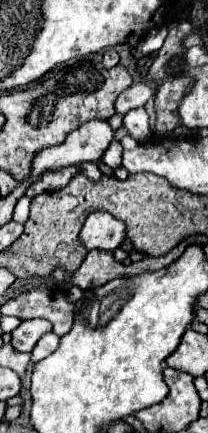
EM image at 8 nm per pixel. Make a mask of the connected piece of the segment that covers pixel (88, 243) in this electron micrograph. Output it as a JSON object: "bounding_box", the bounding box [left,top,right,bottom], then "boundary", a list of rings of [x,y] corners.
{"bounding_box":[80,212,126,252],"boundary":[[[94,212],[86,218],[80,240],[88,250],[100,248],[114,252],[126,240],[126,226],[108,212]]]}

